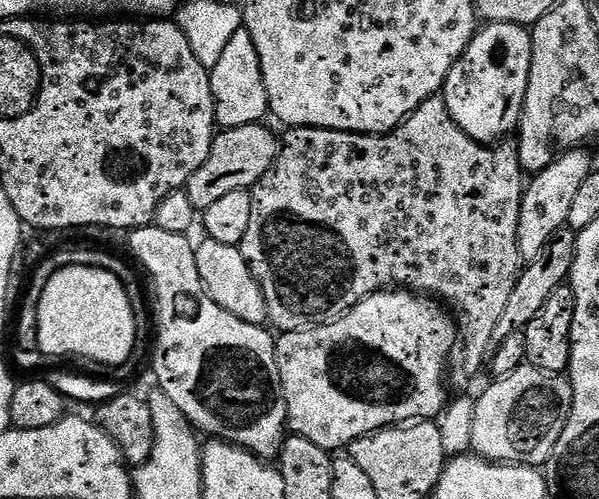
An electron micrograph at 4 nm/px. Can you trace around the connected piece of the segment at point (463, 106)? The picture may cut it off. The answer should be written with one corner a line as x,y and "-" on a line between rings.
492,24
480,27
469,42
465,54
449,70
449,78
443,84
441,98
447,104
449,114
469,138
479,144
494,145
516,131
519,119
523,117
523,103
529,86
531,65
531,34
522,24

